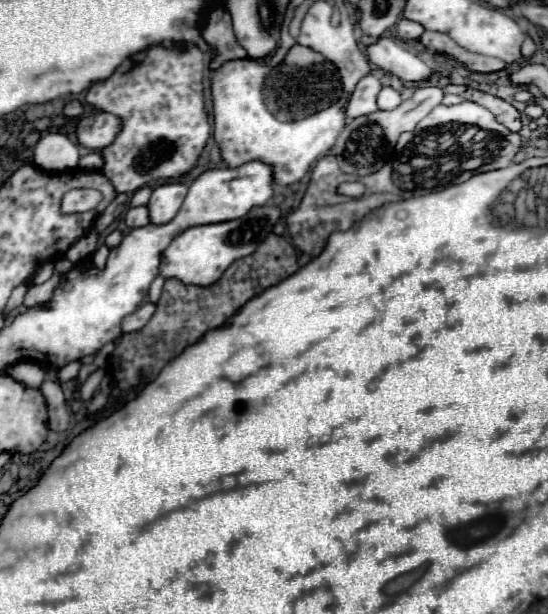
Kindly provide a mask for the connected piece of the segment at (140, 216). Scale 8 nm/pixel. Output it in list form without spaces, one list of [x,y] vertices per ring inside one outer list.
[[[147,206],[129,208],[127,214],[125,214],[125,224],[127,224],[129,228],[137,228],[137,226],[147,226],[147,224],[151,224],[149,208],[147,208]]]

